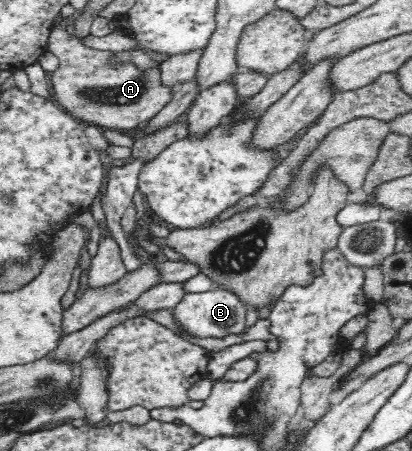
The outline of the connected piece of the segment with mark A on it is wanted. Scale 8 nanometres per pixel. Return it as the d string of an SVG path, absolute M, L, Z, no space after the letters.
M66 28L51 30L46 49L50 50L58 59L59 67L52 72L50 85L53 92L53 101L72 115L78 121L93 123L102 129L134 133L148 120L156 117L164 107L168 106L174 97L174 86L166 86L160 67L142 70L137 63L119 61L119 52L111 50L98 50L84 44L86 37L68 34Z

